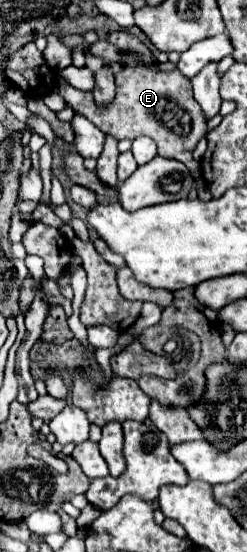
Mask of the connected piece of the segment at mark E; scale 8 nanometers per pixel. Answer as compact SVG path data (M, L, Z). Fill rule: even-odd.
M142 67L120 69L116 73L116 97L108 105L96 105L90 91L74 89L62 77L56 79L56 91L64 97L66 105L72 107L74 113L84 115L88 121L92 121L106 135L112 135L116 141L134 141L136 137L146 135L156 141L160 157L180 161L190 169L194 179L200 177L200 173L196 173L198 163L192 159L192 149L206 135L206 121L192 95L192 83L182 77L178 69L170 73L150 71Z

